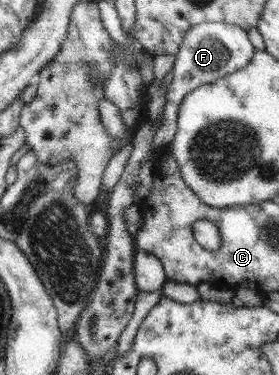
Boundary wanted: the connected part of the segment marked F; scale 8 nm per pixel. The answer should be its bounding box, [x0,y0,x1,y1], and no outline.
[152,22,256,148]

